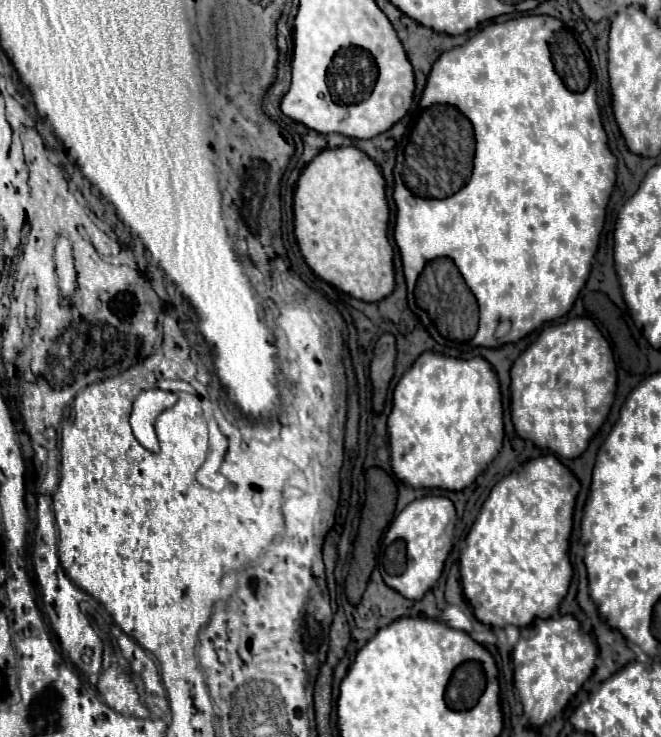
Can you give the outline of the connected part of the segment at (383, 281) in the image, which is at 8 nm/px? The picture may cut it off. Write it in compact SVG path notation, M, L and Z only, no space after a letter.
M359 148L319 152L301 172L293 194L293 224L307 266L345 294L379 302L395 288L393 248L387 240L389 208L377 164Z

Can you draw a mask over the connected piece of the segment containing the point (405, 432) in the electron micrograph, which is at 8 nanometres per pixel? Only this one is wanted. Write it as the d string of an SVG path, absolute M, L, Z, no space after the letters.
M433 352L421 354L403 374L393 392L393 410L387 420L391 438L391 468L411 488L463 490L489 466L503 444L503 408L497 376L487 360L455 360Z

